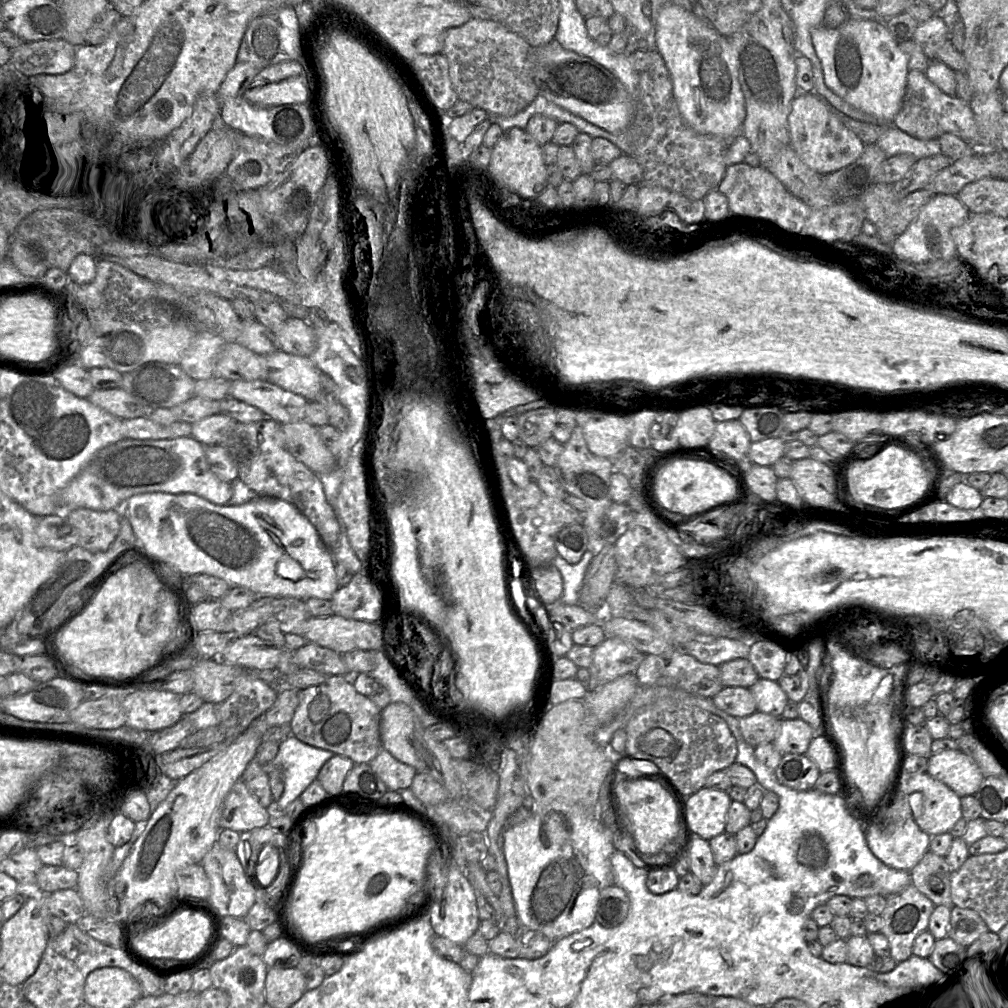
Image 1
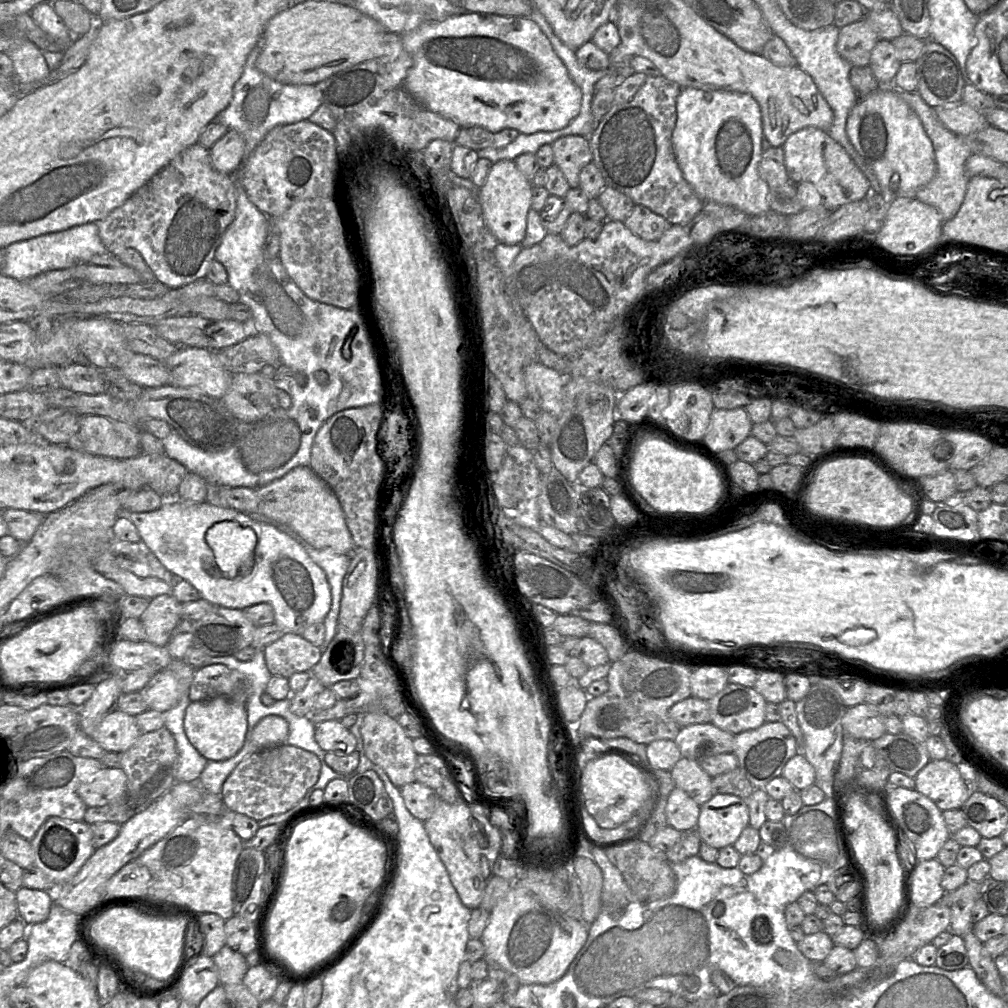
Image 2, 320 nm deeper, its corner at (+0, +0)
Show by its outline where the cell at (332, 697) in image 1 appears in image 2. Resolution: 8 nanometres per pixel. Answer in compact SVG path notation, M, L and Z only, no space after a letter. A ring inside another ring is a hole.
M339 720L325 721L316 725L314 737L325 752L347 756L356 750L355 736Z

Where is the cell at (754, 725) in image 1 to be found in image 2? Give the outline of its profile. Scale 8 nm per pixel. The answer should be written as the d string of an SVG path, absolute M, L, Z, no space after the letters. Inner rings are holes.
M711 723L691 724L679 729L674 742L682 757L693 761L722 754L734 749L735 735Z

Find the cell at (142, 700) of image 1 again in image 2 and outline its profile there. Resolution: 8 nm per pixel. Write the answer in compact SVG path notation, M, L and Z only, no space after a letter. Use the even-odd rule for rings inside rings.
M118 709L108 713L94 730L94 740L106 751L122 753L141 735L135 716Z

